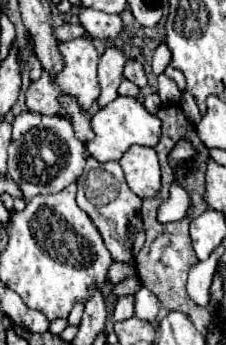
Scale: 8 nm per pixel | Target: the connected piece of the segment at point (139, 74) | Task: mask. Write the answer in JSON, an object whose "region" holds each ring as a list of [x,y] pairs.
{"region":[[[128,61],[126,67],[124,67],[124,77],[128,81],[132,81],[134,85],[138,85],[140,89],[146,87],[146,75],[144,75],[144,69],[138,61]]]}

